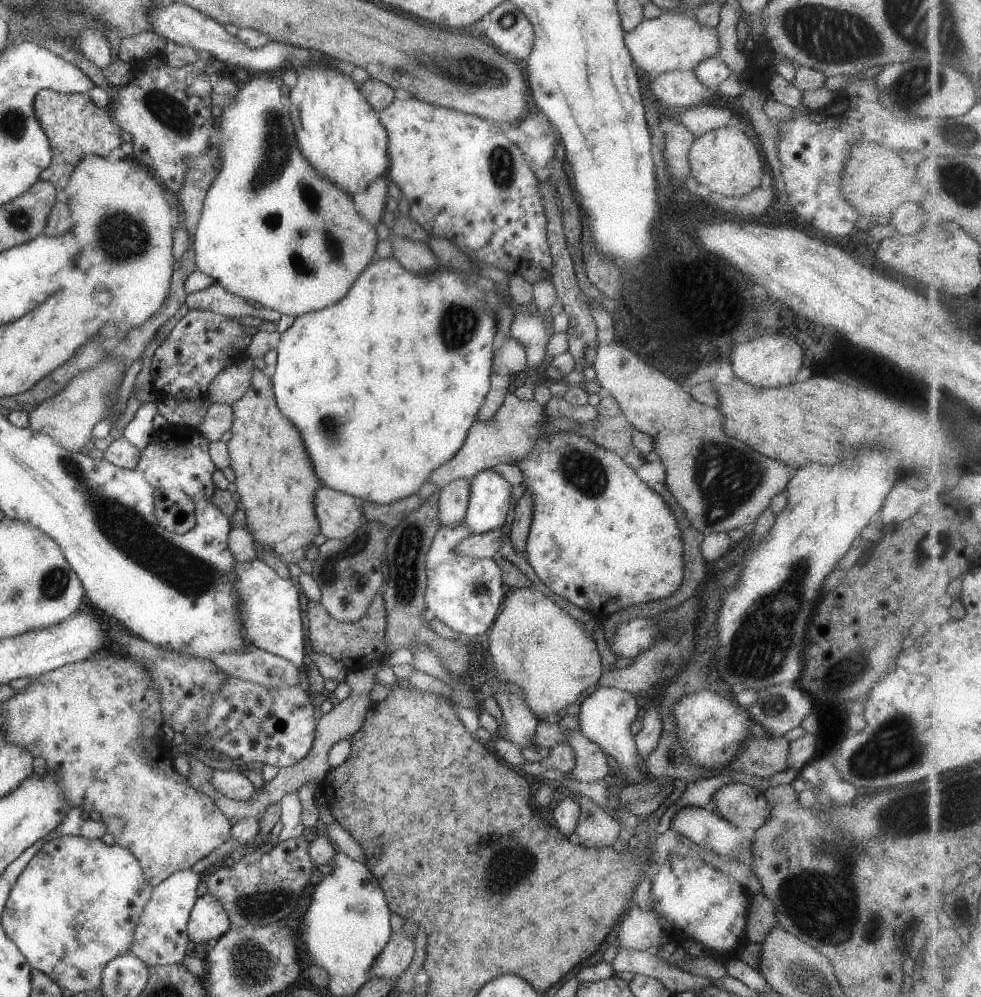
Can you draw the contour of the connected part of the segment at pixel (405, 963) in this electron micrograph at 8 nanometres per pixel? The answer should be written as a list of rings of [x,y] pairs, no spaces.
[[[402,929],[392,932],[388,944],[372,964],[370,979],[388,978],[396,981],[410,966],[414,950],[414,936],[408,935]]]

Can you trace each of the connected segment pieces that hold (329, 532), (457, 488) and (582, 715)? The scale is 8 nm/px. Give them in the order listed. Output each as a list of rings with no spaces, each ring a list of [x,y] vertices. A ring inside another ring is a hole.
[[[324,486],[316,490],[314,510],[320,533],[327,539],[343,539],[354,534],[364,517],[361,499]]]
[[[452,480],[440,488],[439,518],[443,526],[460,524],[465,520],[469,503],[471,480]]]
[[[602,687],[584,699],[578,713],[580,732],[605,751],[611,761],[618,764],[620,774],[623,774],[630,783],[640,782],[647,776],[643,762],[638,758],[635,736],[631,730],[638,712],[636,698],[632,693],[612,687]]]

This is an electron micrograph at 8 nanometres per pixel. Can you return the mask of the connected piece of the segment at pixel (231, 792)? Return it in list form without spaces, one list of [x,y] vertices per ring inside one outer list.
[[[214,770],[212,778],[210,778],[210,784],[232,800],[250,800],[256,789],[254,784],[240,772],[226,771],[226,770]]]

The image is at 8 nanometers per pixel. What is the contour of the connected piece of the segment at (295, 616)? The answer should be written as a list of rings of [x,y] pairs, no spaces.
[[[258,559],[234,562],[236,592],[240,594],[240,634],[253,648],[281,656],[304,671],[308,661],[304,653],[304,628],[300,613],[300,590],[290,577],[280,578],[276,571]]]

